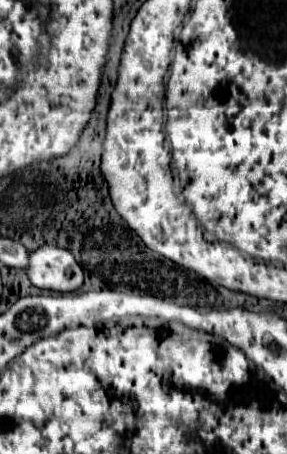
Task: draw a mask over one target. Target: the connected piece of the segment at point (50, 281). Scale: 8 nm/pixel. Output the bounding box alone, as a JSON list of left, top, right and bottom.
[25,244,83,292]

